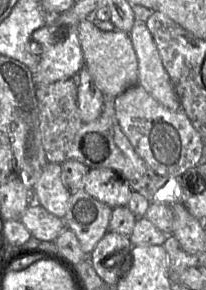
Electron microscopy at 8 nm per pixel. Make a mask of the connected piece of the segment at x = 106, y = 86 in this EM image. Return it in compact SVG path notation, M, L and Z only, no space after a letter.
M87 18L79 24L79 41L84 65L105 97L115 98L138 84L138 60L129 33L118 30L102 31L93 25L91 18Z

